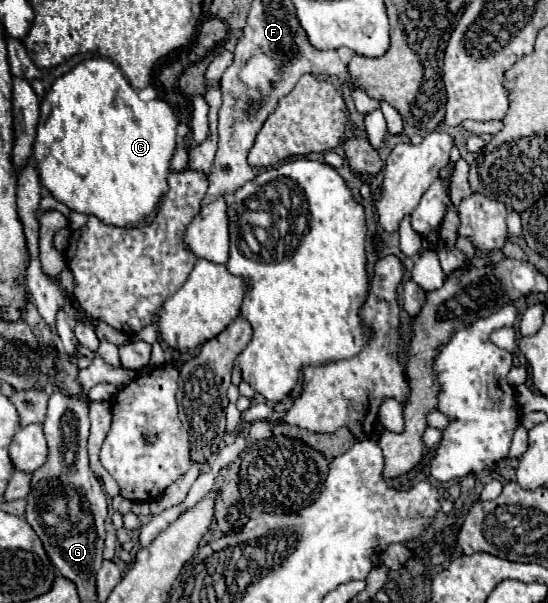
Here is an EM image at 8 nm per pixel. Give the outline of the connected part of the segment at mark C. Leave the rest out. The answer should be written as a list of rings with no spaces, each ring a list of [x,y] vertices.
[[[108,59],[82,61],[74,71],[56,79],[42,101],[34,143],[34,157],[40,163],[40,179],[52,195],[72,211],[96,215],[100,221],[124,229],[138,227],[154,215],[162,195],[166,193],[170,159],[178,145],[176,127],[176,111],[162,99],[142,101],[116,63]]]

